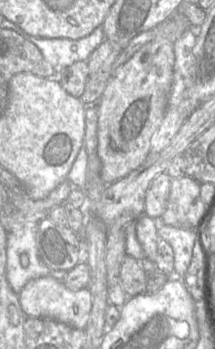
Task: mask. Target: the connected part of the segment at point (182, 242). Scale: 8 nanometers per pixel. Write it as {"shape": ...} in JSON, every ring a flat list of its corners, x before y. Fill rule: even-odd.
{"shape":[[157,221,157,233,159,238,167,241,173,249,175,277,183,278,191,262,196,241,194,231,164,225]]}

